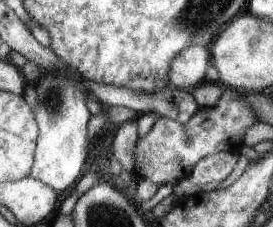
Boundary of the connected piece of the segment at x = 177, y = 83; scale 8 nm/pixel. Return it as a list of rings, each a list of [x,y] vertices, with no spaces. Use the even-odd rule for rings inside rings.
[[[193,44],[182,53],[173,58],[171,67],[170,85],[179,89],[193,88],[197,84],[202,84],[207,74],[209,62],[209,50],[203,46]]]

